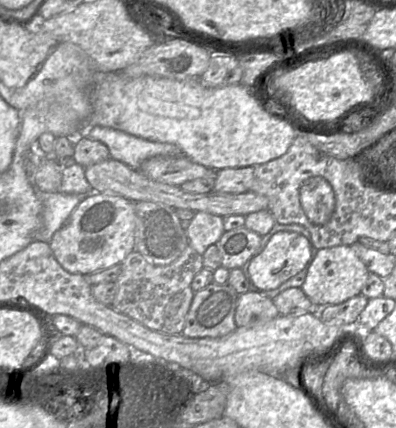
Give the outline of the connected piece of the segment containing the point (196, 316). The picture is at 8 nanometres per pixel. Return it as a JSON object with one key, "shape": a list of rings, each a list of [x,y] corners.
{"shape":[[[214,281],[195,292],[182,335],[189,338],[218,338],[232,333],[237,328],[235,311],[238,296],[228,283],[217,284]]]}

